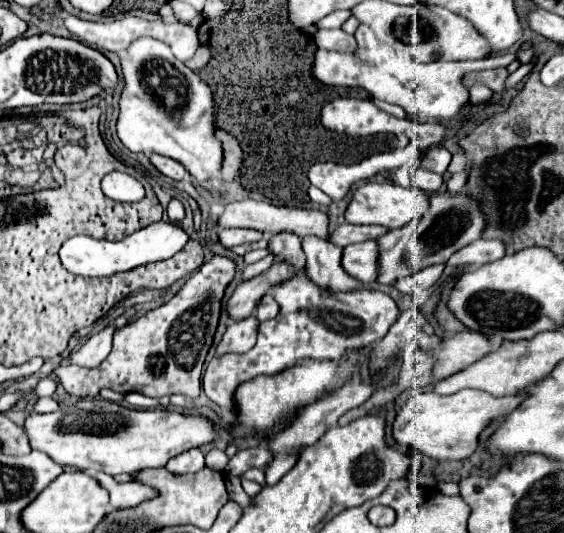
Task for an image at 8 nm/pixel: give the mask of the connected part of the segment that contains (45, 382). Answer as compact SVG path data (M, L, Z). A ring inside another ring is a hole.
M44 377L44 379L40 379L38 381L38 385L36 385L36 389L32 391L34 395L38 395L38 397L44 397L44 395L54 395L54 391L56 391L56 387L58 387L58 381L56 379L52 379L52 377Z

